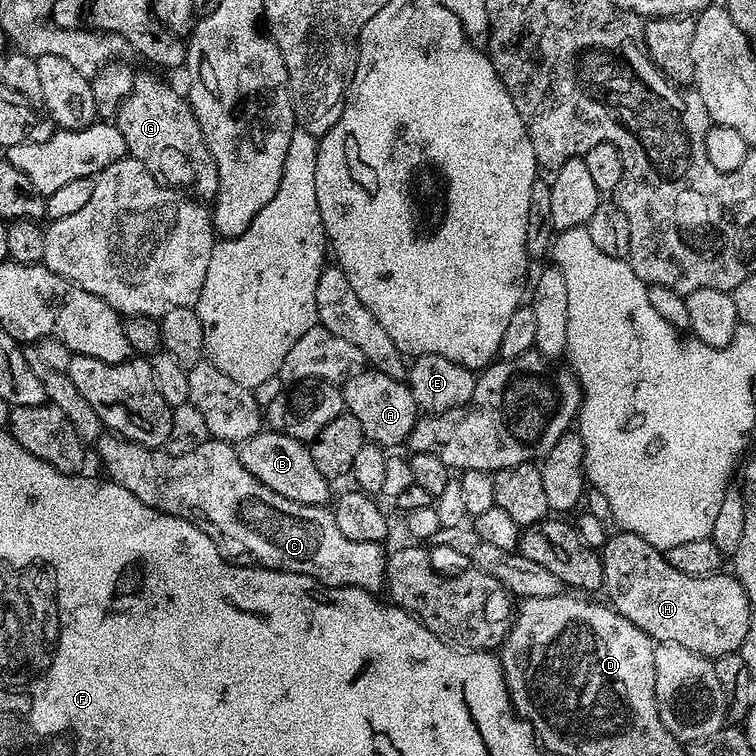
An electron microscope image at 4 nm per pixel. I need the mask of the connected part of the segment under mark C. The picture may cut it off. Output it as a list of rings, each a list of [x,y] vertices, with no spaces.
[[[102,434],[94,451],[108,471],[107,479],[130,490],[138,502],[197,524],[225,558],[306,574],[327,588],[361,588],[376,594],[385,587],[389,553],[384,552],[383,543],[354,542],[338,530],[327,507],[306,506],[274,494],[242,466],[239,451],[225,440],[210,438],[198,450],[175,456],[163,448],[135,444],[125,436]]]

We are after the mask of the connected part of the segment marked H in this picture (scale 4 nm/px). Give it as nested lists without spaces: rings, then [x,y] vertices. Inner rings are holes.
[[[616,530],[609,535],[607,542],[602,549],[604,558],[604,586],[603,591],[608,592],[606,597],[607,603],[615,608],[618,614],[622,614],[622,618],[626,618],[630,622],[634,622],[634,626],[638,626],[638,630],[642,630],[646,635],[651,636],[653,641],[661,644],[677,644],[678,646],[686,646],[686,650],[698,653],[699,656],[715,658],[722,654],[730,654],[731,652],[739,652],[742,642],[746,638],[746,630],[750,630],[750,614],[754,611],[753,601],[749,600],[746,590],[741,586],[735,575],[717,574],[715,576],[687,576],[682,574],[682,570],[674,570],[674,566],[670,566],[667,555],[661,549],[650,546],[650,542],[646,542],[638,534]]]

